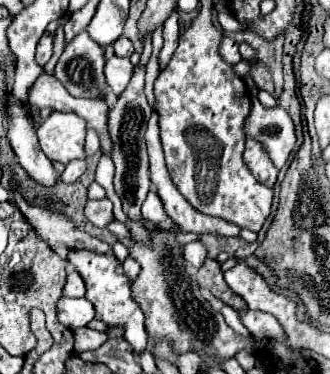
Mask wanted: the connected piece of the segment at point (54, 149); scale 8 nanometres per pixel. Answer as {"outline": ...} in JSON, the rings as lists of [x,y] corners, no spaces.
{"outline":[[[54,111],[48,119],[44,119],[38,129],[38,141],[42,151],[50,161],[70,163],[72,159],[86,159],[84,153],[84,137],[86,137],[86,121],[72,113]]]}

